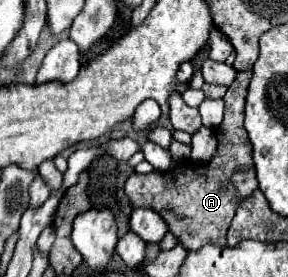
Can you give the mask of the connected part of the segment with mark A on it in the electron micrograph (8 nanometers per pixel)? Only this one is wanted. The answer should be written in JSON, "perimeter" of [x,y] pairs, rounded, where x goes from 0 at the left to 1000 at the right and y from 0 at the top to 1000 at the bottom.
{"perimeter":[[[872,253],[830,260],[781,339],[781,426],[767,455],[747,462],[760,527],[726,592],[691,599],[642,585],[628,614],[601,606],[587,621],[455,628],[434,657],[434,700],[455,729],[455,751],[531,751],[580,801],[587,838],[615,845],[628,881],[656,903],[698,903],[719,881],[753,881],[767,895],[788,888],[788,830],[830,729],[899,679],[872,578],[878,534],[844,455],[844,397],[872,274]]]}

